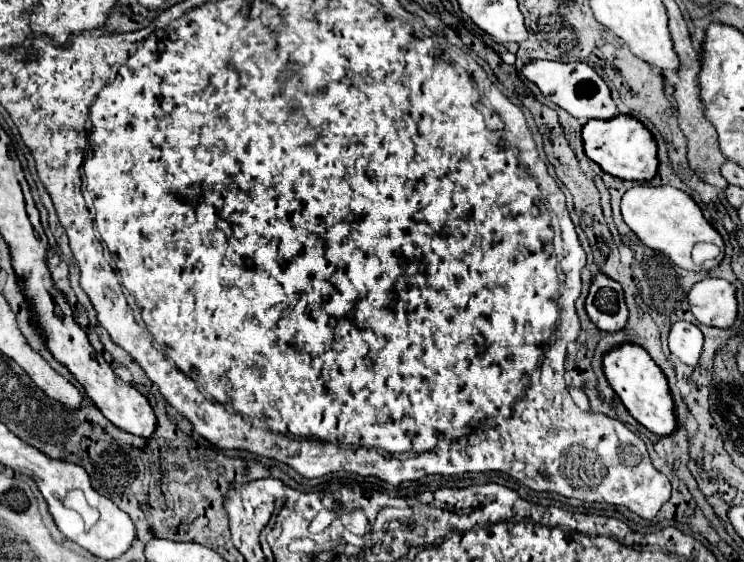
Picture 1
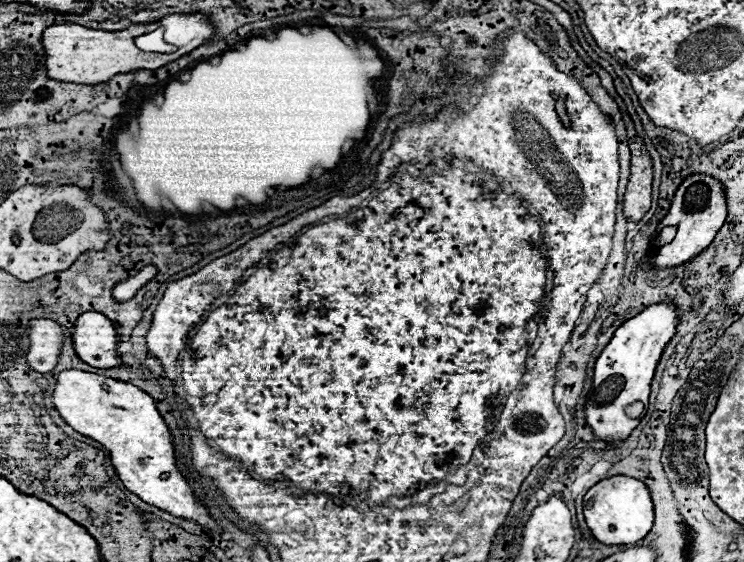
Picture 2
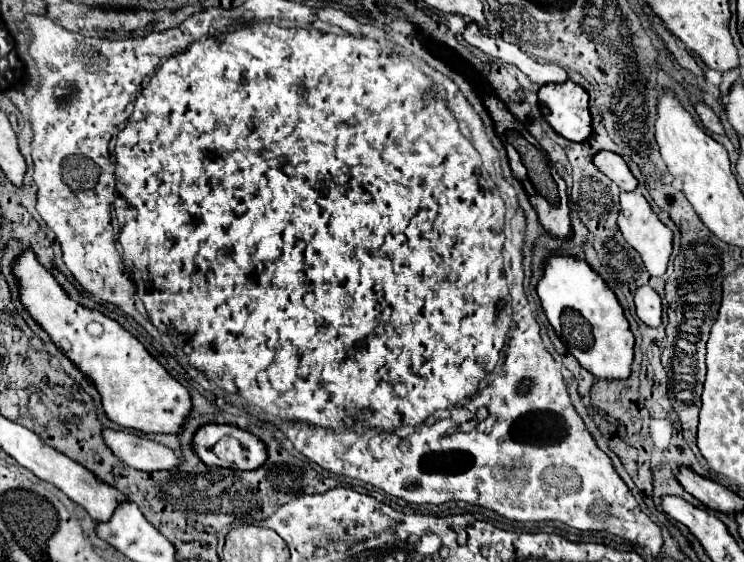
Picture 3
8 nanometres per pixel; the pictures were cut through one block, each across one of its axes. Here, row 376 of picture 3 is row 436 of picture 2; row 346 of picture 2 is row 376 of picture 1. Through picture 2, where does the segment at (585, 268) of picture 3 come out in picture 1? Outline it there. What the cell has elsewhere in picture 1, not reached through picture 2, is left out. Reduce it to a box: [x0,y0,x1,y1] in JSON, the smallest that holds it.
[602,342,678,436]

